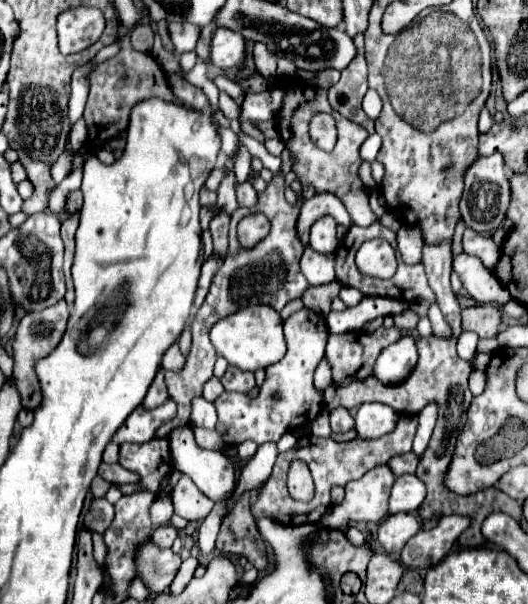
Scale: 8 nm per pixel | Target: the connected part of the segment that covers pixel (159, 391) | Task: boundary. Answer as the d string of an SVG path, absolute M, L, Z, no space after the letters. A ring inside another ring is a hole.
M159 371L157 377L155 377L155 381L153 381L153 385L149 387L147 397L145 397L145 401L141 403L141 407L143 407L143 409L153 409L153 407L163 405L167 399L169 399L169 395L167 395L167 389L165 389L163 371Z

